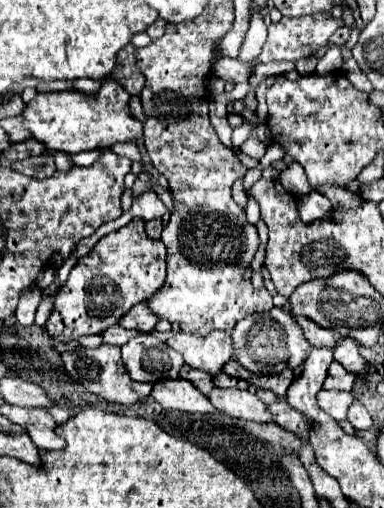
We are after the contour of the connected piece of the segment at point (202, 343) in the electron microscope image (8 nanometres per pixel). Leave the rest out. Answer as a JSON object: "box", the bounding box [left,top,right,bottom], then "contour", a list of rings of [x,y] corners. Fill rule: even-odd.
{"box":[167,330,235,376],"contour":[[[215,330],[205,338],[177,332],[167,340],[167,344],[183,354],[185,364],[197,370],[205,370],[211,376],[219,374],[225,368],[225,364],[235,358],[231,334],[221,330]]]}

